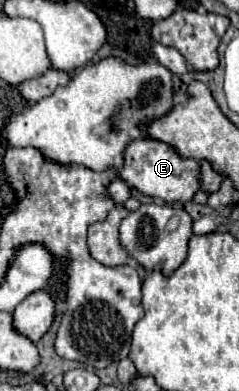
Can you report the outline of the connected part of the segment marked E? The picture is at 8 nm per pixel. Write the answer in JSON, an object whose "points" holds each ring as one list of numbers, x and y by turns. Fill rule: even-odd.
{"points":[[135,140,125,150,125,164,119,176,139,192,147,196,157,196,165,202,189,202,201,190,201,170,199,162,193,158,183,158,173,146,159,140]]}

